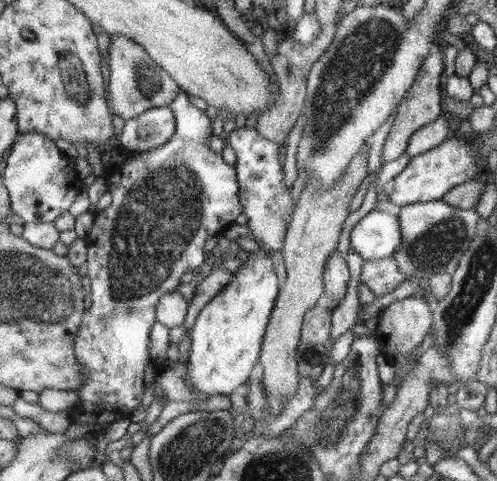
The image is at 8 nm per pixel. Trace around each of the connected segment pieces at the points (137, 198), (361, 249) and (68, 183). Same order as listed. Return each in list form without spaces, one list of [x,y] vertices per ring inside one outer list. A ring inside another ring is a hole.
[[[180,91],[169,106],[175,118],[175,132],[166,144],[147,151],[131,151],[131,157],[120,165],[114,164],[110,161],[110,158],[108,159],[108,165],[103,176],[107,182],[107,190],[112,195],[112,202],[110,206],[94,213],[93,227],[84,238],[88,244],[88,265],[86,268],[88,268],[87,276],[91,282],[90,290],[92,295],[90,298],[92,298],[92,305],[87,311],[83,312],[74,349],[78,363],[84,368],[88,368],[90,377],[88,377],[88,382],[78,390],[78,397],[82,401],[81,404],[70,411],[71,422],[78,424],[78,426],[85,425],[93,429],[105,429],[107,431],[108,427],[113,426],[115,421],[121,419],[122,416],[126,416],[126,414],[131,415],[132,410],[140,406],[143,399],[144,371],[150,363],[153,363],[152,357],[150,357],[150,332],[152,332],[152,326],[157,321],[155,319],[155,308],[160,297],[176,290],[183,280],[191,276],[191,272],[195,268],[200,267],[204,263],[207,259],[207,257],[204,257],[203,250],[206,240],[224,232],[234,224],[236,217],[242,213],[242,205],[239,204],[239,184],[236,178],[235,165],[229,165],[222,159],[221,153],[210,149],[210,139],[214,136],[212,135],[210,118],[205,111],[198,109],[191,103],[188,96],[188,93]]]
[[[375,208],[350,232],[350,246],[364,261],[391,257],[400,241],[399,218],[387,208]]]
[[[38,132],[20,133],[16,141],[12,143],[6,164],[2,177],[9,192],[12,213],[20,216],[25,223],[53,223],[54,219],[68,212],[84,188],[74,168],[75,158],[70,158],[62,153],[54,141]]]

